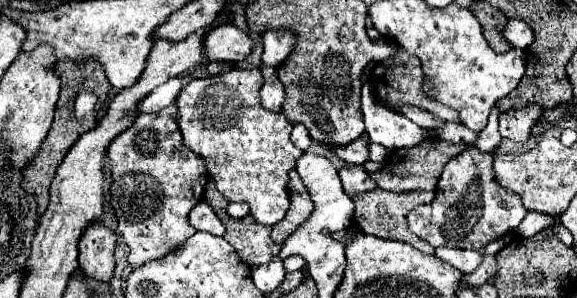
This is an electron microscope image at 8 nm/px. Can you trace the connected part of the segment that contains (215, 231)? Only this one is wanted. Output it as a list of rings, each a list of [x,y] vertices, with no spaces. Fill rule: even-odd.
[[[198,203],[192,211],[190,211],[190,223],[196,231],[208,231],[212,235],[222,237],[224,235],[224,225],[220,221],[220,217],[212,211],[212,207],[208,203]],[[216,223],[216,225],[214,225]]]

